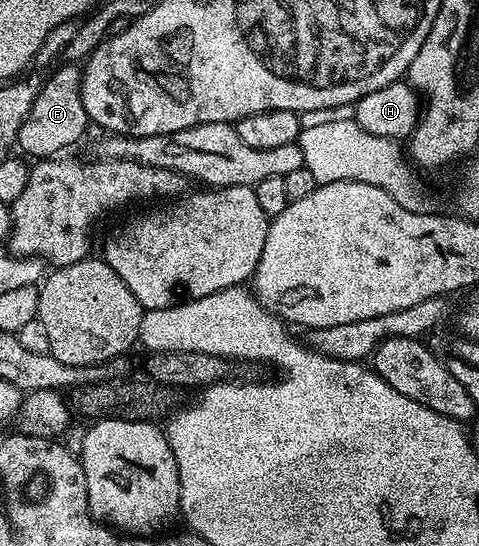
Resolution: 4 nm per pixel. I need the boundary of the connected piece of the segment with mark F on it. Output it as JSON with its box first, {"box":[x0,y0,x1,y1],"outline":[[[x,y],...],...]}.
{"box":[16,65,91,161],"outline":[[[61,65],[53,73],[49,80],[46,78],[42,82],[39,93],[31,105],[31,113],[27,113],[17,134],[16,146],[22,147],[27,154],[34,155],[32,158],[37,161],[68,152],[65,150],[72,143],[79,142],[84,137],[85,130],[90,130],[91,127],[87,109],[83,109],[81,96],[82,68],[77,65]]]}

